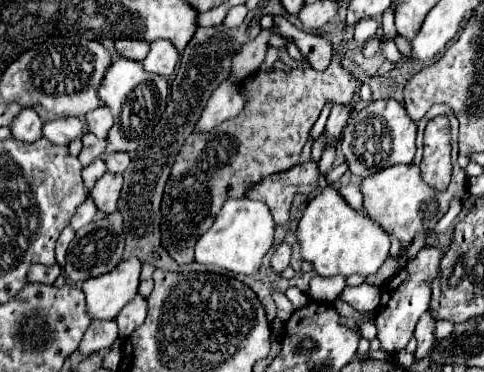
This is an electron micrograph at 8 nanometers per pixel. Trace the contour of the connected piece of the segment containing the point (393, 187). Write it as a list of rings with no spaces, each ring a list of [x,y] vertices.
[[[452,160],[454,172],[452,172],[452,182],[444,192],[438,192],[434,188],[430,188],[428,184],[424,184],[422,176],[420,176],[420,168],[418,162],[406,164],[406,166],[390,166],[374,176],[368,176],[362,180],[360,190],[364,194],[364,206],[366,212],[378,220],[378,224],[392,236],[396,236],[402,244],[402,248],[408,248],[408,244],[412,242],[414,234],[418,230],[432,230],[434,224],[448,212],[448,206],[454,198],[462,200],[468,192],[468,176],[466,172],[456,164],[456,160]]]

